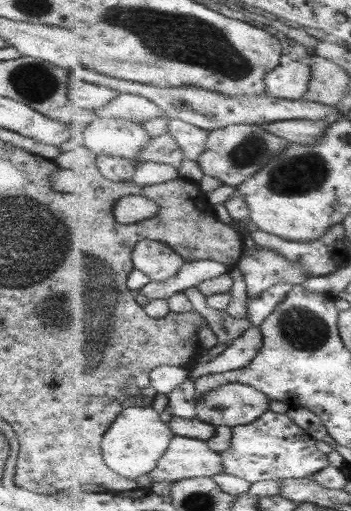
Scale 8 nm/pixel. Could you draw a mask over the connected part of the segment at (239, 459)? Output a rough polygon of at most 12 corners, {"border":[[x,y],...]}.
{"border":[[287,413],[233,428],[223,476],[250,483],[330,466]]}

